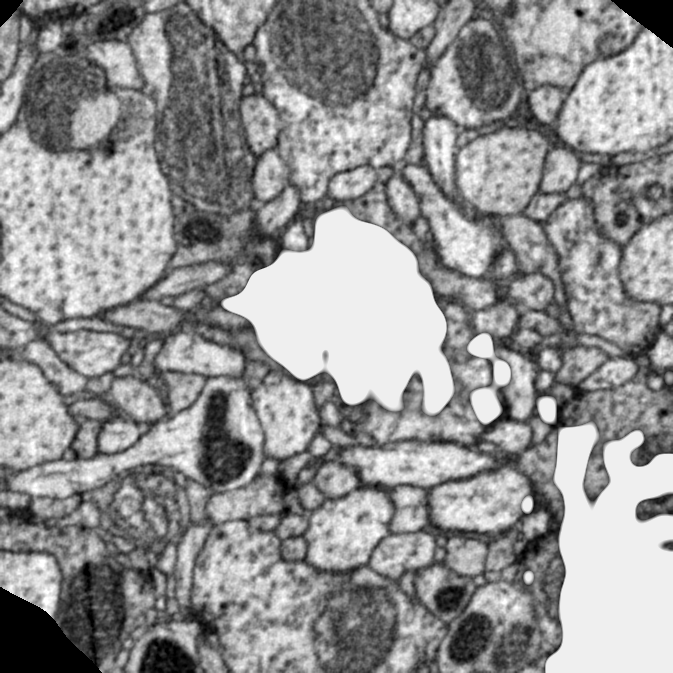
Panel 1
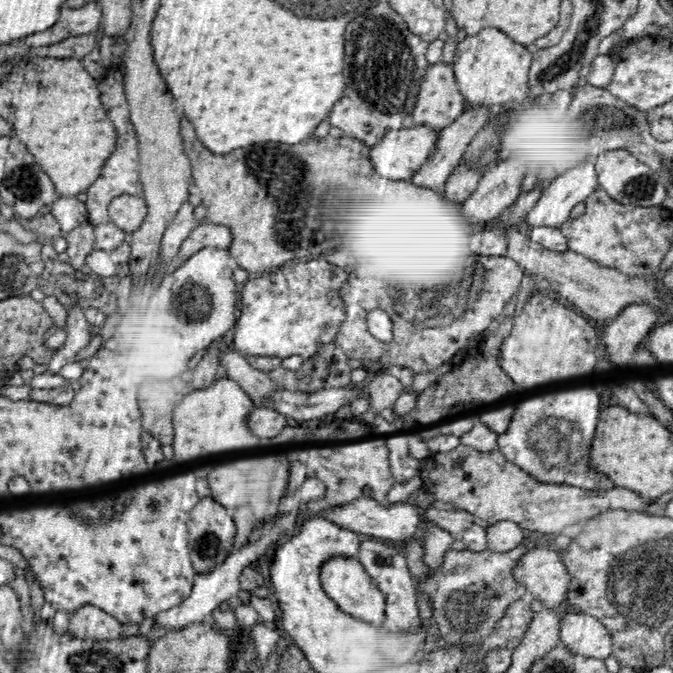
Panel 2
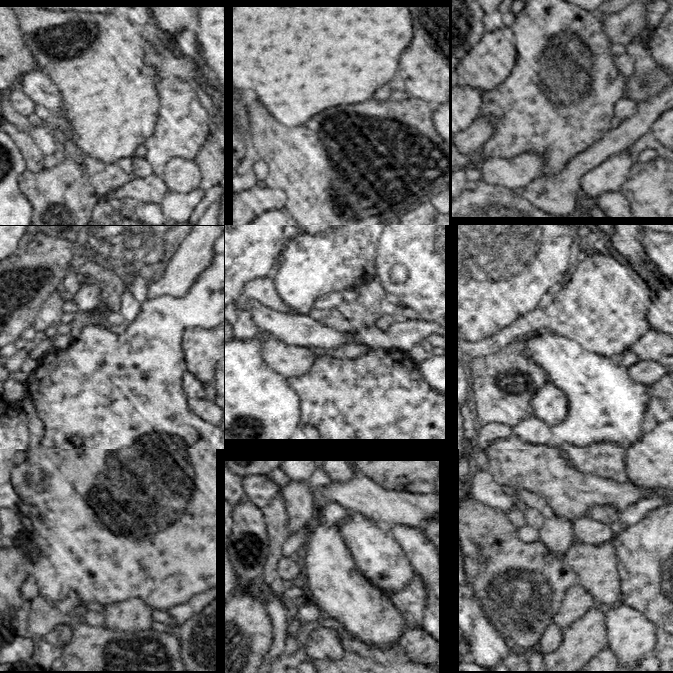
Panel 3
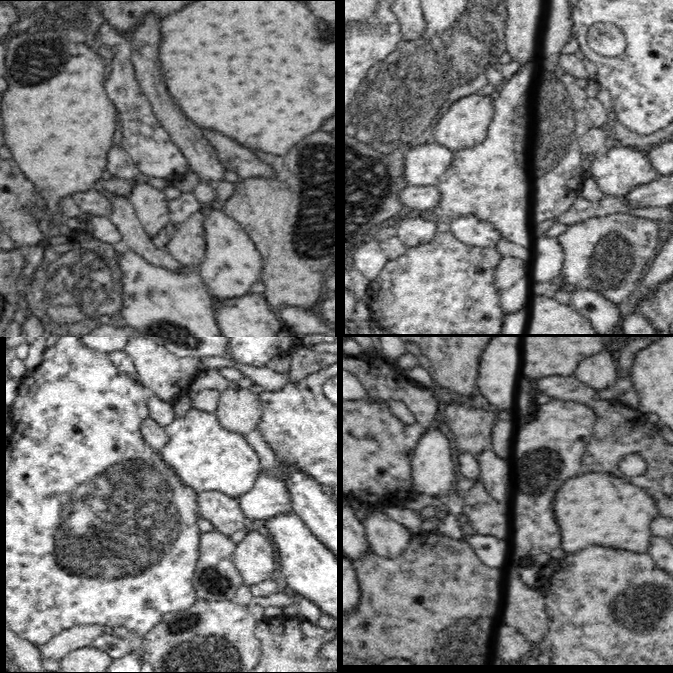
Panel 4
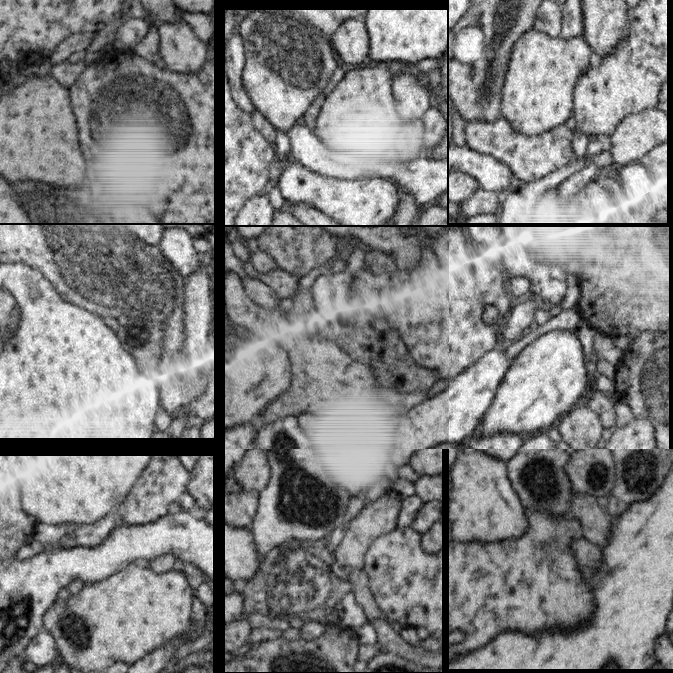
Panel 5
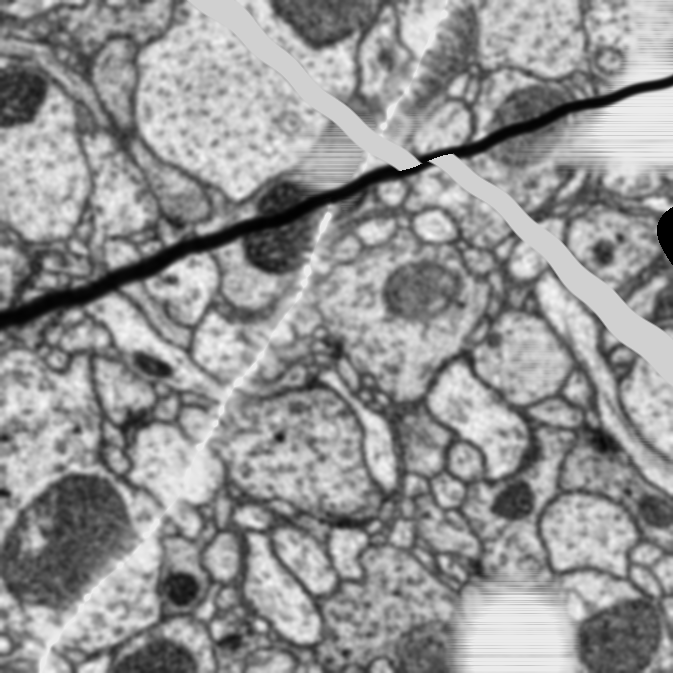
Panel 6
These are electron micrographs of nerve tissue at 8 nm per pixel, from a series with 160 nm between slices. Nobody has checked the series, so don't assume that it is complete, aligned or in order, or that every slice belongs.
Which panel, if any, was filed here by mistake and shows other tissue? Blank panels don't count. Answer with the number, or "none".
none

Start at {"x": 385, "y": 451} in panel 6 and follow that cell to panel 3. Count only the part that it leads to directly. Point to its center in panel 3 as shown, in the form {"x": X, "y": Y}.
{"x": 438, "y": 370}

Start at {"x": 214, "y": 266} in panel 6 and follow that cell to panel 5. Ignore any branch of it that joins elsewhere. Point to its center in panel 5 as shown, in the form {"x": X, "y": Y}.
{"x": 231, "y": 448}

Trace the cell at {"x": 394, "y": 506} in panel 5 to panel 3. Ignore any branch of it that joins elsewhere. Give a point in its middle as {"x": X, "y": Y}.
{"x": 202, "y": 348}

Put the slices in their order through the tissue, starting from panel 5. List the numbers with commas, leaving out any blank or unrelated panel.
5, 1, 4, 6, 3, 2

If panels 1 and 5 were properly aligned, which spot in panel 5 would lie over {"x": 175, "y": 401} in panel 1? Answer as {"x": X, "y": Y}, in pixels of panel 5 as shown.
{"x": 248, "y": 483}

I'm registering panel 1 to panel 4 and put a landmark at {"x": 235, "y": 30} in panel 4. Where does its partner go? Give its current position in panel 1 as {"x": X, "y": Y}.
{"x": 48, "y": 211}

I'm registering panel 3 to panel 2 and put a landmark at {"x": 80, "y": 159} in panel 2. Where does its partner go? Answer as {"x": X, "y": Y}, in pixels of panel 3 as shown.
{"x": 135, "y": 113}

